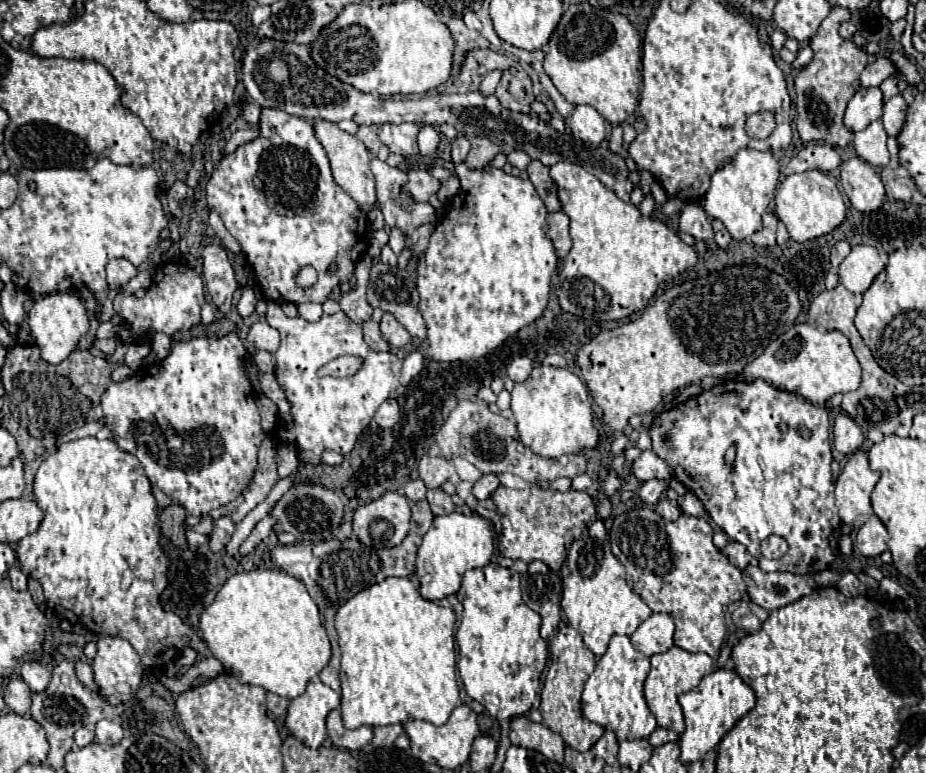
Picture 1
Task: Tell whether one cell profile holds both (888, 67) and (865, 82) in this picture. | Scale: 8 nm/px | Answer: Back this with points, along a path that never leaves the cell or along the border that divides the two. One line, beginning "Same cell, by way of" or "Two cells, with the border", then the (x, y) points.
Same cell, by way of (875, 76)

